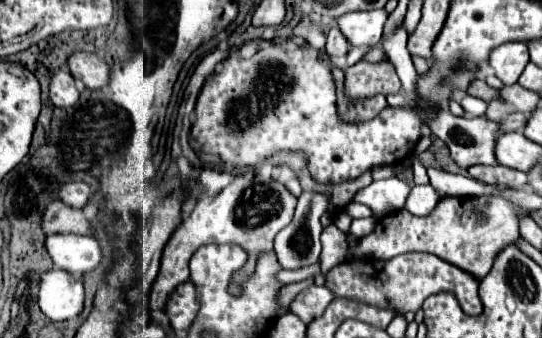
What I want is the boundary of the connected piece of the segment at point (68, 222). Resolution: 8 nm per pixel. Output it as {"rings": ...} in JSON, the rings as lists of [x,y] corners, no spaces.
{"rings":[[[51,201],[45,207],[45,213],[41,217],[41,227],[45,235],[53,235],[53,233],[89,235],[91,233],[89,221],[85,219],[83,211],[75,207],[67,207],[63,201]]]}

